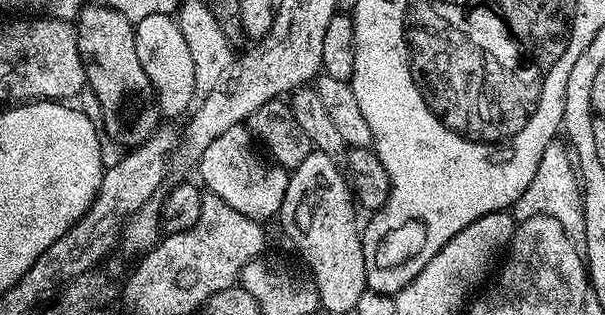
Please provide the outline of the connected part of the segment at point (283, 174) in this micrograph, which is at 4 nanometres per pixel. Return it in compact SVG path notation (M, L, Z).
M244 124L231 127L231 131L223 131L223 135L219 135L219 139L215 139L215 143L211 143L211 147L207 147L207 151L200 155L200 184L235 207L239 215L247 215L247 219L265 223L268 217L276 218L280 214L283 195L287 195L290 170L266 159L260 152L257 154L253 145L254 138Z

